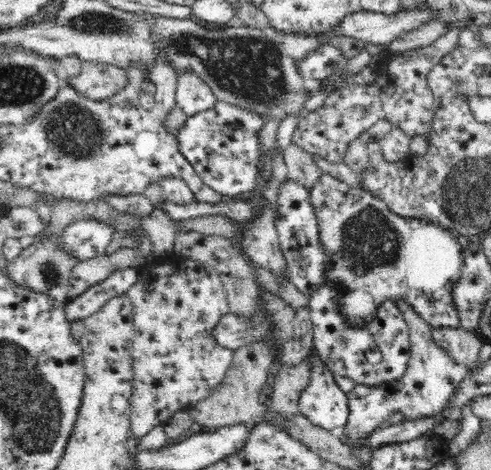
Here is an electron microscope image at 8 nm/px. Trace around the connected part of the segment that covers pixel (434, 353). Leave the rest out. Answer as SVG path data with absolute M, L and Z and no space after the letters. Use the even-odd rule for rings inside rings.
M403 298L395 299L394 302L408 325L411 360L400 380L382 384L380 388L355 384L354 388L346 393L348 418L343 427L341 442L354 452L364 450L364 447L368 450L366 440L376 432L376 429L386 427L390 414L397 410L410 420L420 418L420 416L440 414L444 408L448 408L452 392L456 390L456 386L462 382L466 372L469 371L460 363L456 363L436 344L430 324L425 322Z

